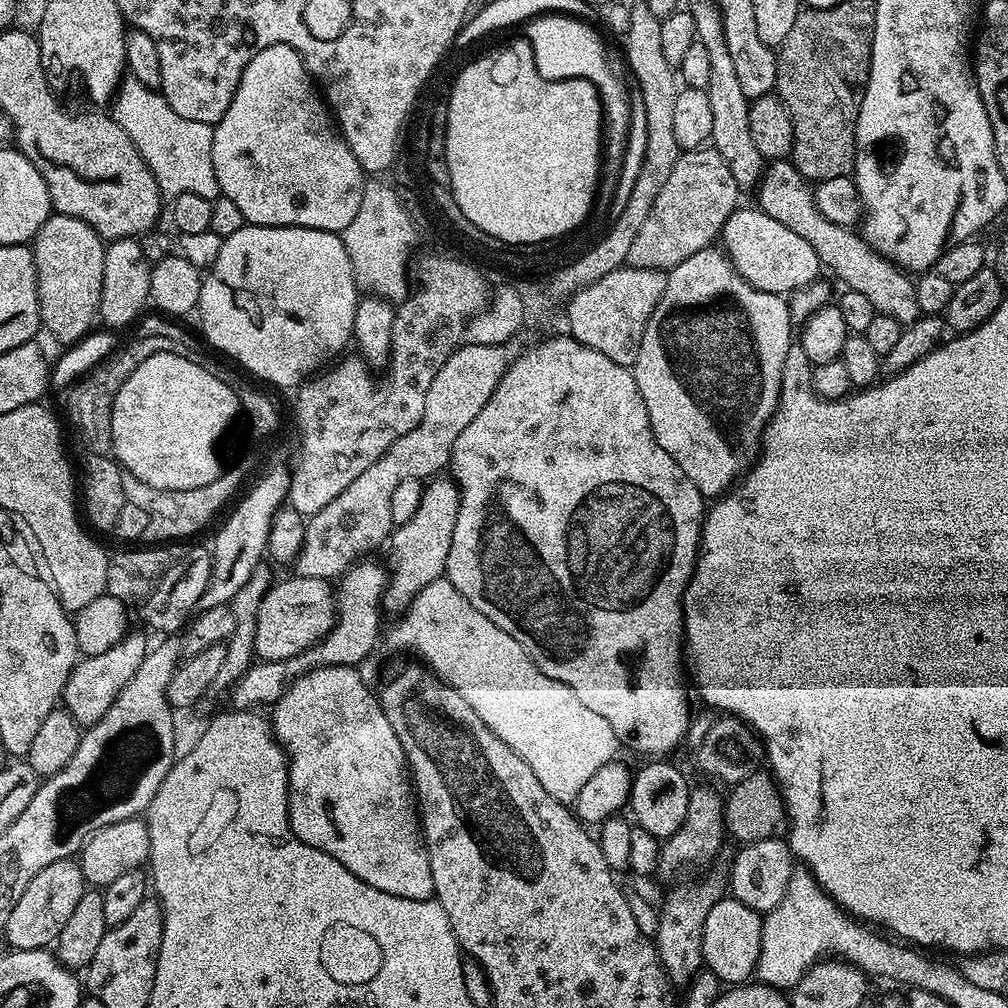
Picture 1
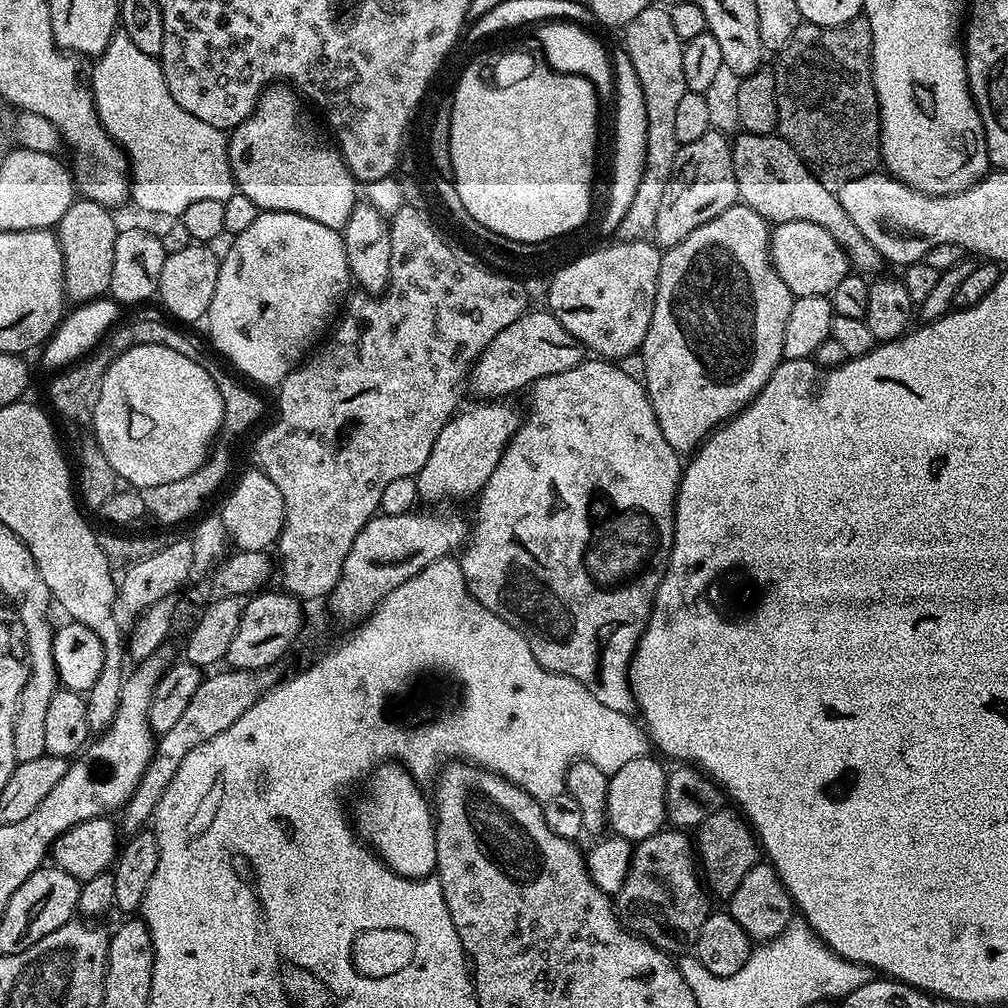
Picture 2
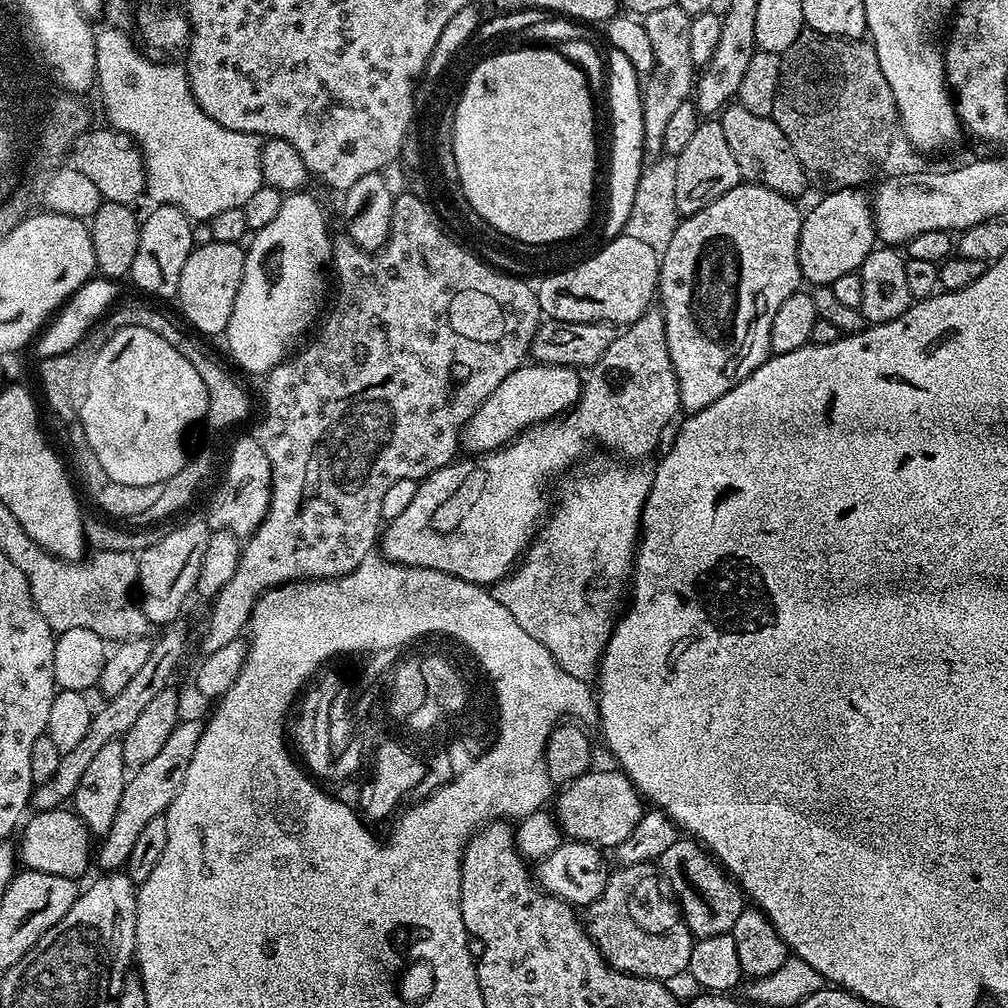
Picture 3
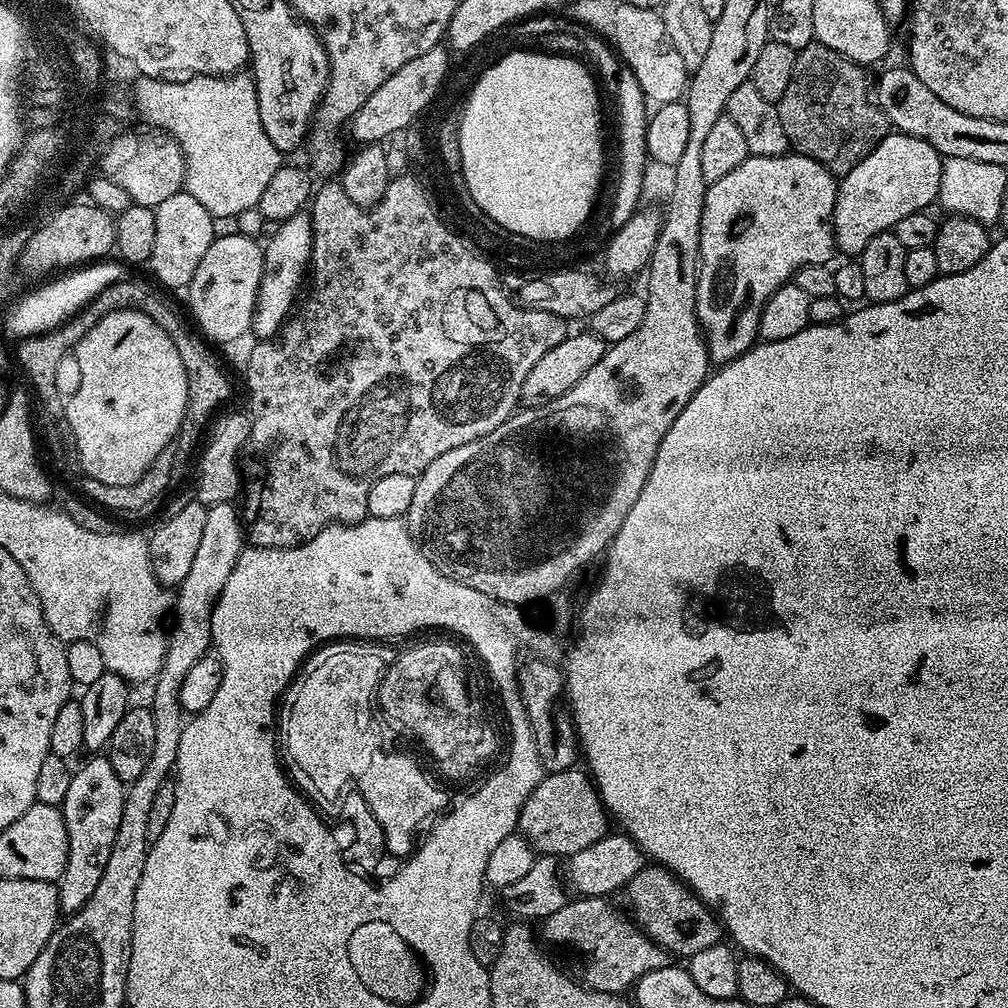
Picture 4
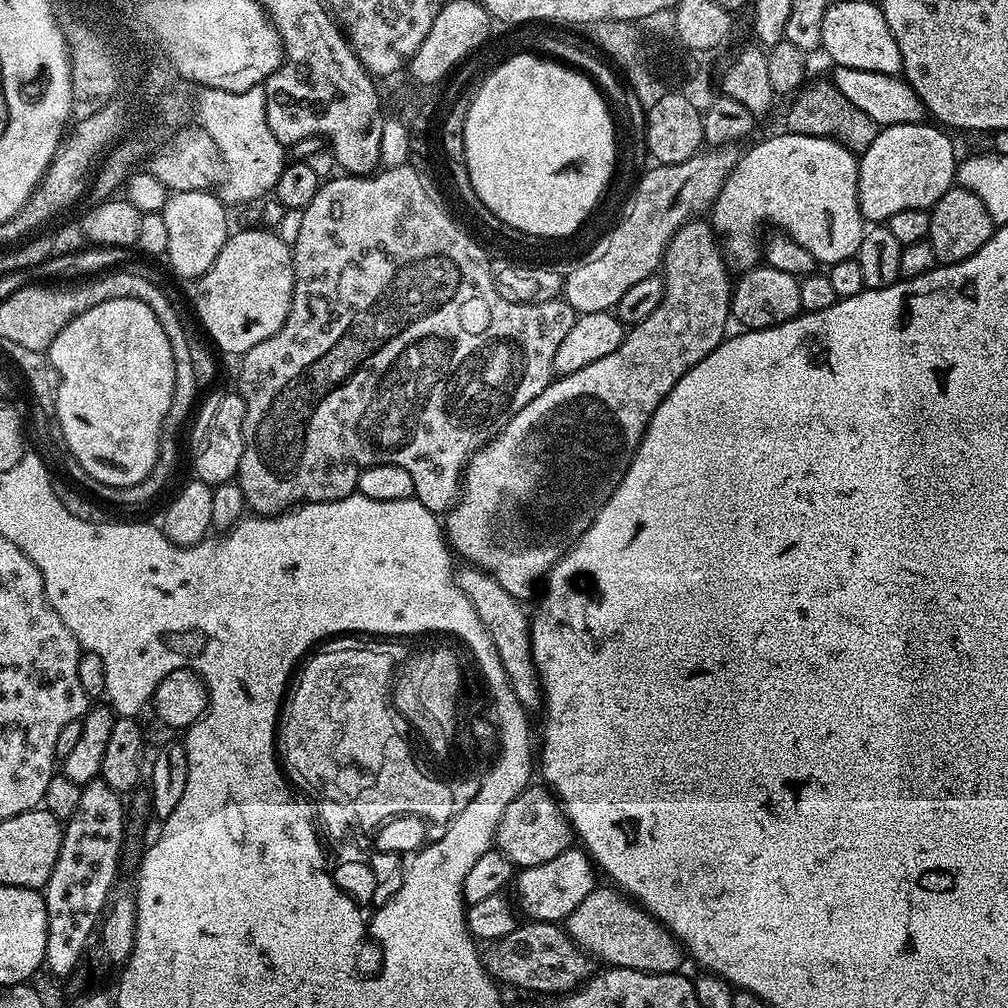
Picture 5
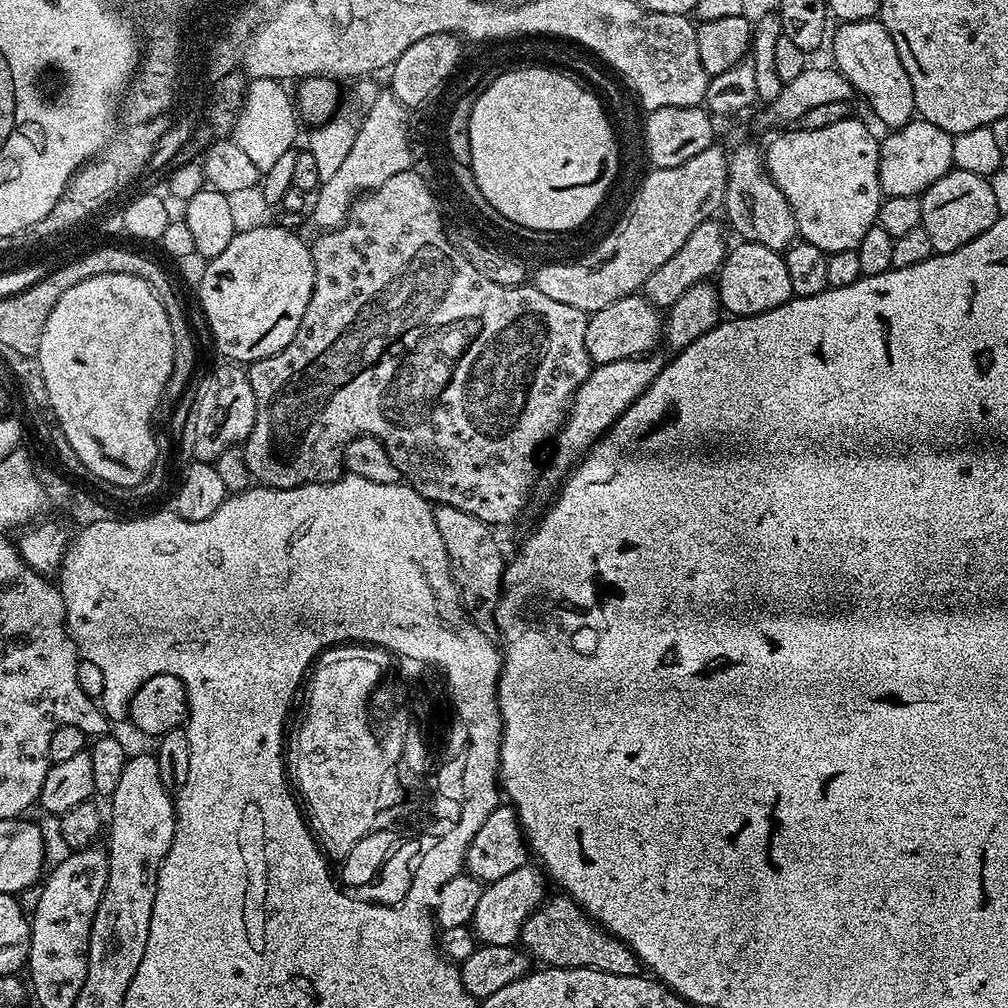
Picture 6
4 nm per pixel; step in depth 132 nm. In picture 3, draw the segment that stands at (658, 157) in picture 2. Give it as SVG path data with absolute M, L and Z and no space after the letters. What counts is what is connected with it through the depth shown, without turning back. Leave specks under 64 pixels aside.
M673 2L662 10L654 10L643 17L642 23L646 35L650 38L653 47L654 66L650 75L643 81L642 95L642 126L644 127L644 151L649 157L656 158L664 152L664 139L666 138L666 126L670 117L678 111L684 100L689 99L694 92L694 81L698 76L698 69L690 58L690 22L692 17L686 14L686 10L680 8L679 3Z

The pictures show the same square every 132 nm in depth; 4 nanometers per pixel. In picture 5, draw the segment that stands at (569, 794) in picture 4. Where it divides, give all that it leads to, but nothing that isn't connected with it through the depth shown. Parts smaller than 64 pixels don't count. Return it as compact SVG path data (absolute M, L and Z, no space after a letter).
M529 786L525 788L514 802L506 806L506 814L502 814L502 822L498 822L495 847L517 869L530 866L542 866L542 862L550 862L550 858L558 858L574 844L574 833L571 824L564 817L564 809L559 800L547 787Z

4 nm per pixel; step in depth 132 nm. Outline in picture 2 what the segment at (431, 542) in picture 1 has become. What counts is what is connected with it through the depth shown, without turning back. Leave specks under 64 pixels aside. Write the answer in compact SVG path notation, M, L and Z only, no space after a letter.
M500 398L476 403L480 404L457 411L446 422L446 426L442 426L430 450L430 458L426 458L426 466L422 466L422 470L414 477L418 497L428 500L464 500L467 496L475 497L486 486L490 474L494 474L505 444L510 443L520 428L522 416Z

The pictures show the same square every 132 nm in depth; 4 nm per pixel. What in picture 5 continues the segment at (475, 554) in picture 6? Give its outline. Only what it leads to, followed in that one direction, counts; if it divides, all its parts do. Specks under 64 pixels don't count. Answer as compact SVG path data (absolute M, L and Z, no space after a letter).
M468 566L464 573L459 573L458 583L461 592L470 598L470 606L474 606L482 626L486 626L486 634L490 634L490 642L494 642L494 650L502 662L502 670L506 670L506 678L518 702L525 710L539 709L542 704L540 676L532 657L532 628L529 613L524 613L525 605L502 590L489 572L475 566Z

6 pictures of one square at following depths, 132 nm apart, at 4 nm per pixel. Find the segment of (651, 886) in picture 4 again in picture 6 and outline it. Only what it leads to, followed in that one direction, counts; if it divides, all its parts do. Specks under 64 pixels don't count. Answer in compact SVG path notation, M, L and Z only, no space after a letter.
M567 894L556 895L560 896L554 897L553 900L552 897L545 899L539 908L532 911L530 918L526 918L526 922L520 928L519 947L527 952L535 963L537 960L537 965L550 968L589 968L590 970L602 970L606 974L618 974L619 976L641 975L640 959L617 936L605 932L591 916L584 913L579 904L573 902L571 896Z

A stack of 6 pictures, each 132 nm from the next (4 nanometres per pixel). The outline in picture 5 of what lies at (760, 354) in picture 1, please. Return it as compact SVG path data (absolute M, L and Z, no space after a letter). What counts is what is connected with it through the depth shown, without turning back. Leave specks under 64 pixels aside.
M785 131L784 136L772 136L769 140L760 140L748 153L741 155L737 159L734 170L726 178L726 182L722 186L722 190L718 194L718 198L712 201L710 209L710 224L715 234L722 241L723 251L726 253L727 259L733 264L737 264L737 269L747 270L753 267L755 258L758 256L758 248L756 252L756 235L760 232L760 224L773 224L773 229L779 230L783 235L789 236L794 242L798 242L798 246L806 246L806 250L810 250L810 254L814 254L814 258L824 266L831 266L839 260L851 260L855 257L856 251L862 246L862 238L866 231L866 221L864 215L860 212L858 206L858 190L856 183L858 182L858 166L860 161L857 153L851 152L845 144L839 144L837 140L830 138L822 138L821 136L803 136L802 134L794 134Z

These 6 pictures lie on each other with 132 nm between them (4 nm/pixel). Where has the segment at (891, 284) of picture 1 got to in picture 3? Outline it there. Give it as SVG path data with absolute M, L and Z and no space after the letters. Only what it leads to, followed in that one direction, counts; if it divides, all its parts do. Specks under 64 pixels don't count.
M732 102L719 113L718 119L726 134L726 142L738 162L740 175L747 183L765 184L778 194L800 198L804 188L809 187L808 176L802 170L802 162L798 162L790 142L786 142L782 130L778 130L771 116L750 114L750 110L740 103Z

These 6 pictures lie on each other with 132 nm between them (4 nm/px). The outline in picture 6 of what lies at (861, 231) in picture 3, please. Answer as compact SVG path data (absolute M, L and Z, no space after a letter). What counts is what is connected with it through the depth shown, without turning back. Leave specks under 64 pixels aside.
M913 118L906 126L887 135L880 140L878 158L878 182L884 196L920 196L938 178L952 171L953 135L934 126L934 122Z

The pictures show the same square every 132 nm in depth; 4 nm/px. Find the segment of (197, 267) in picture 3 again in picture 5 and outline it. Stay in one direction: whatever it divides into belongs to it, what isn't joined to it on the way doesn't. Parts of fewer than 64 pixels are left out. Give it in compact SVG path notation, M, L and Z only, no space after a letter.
M260 226L249 232L233 231L214 258L214 266L195 281L196 312L217 349L243 354L250 346L266 342L270 334L278 334L286 322L294 290L292 250L287 239L276 235L280 234Z

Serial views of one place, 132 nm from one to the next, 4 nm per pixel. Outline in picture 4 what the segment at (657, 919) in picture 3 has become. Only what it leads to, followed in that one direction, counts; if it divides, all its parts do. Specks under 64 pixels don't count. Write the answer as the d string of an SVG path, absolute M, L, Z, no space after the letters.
M603 896L569 899L562 910L554 910L554 914L542 921L543 939L572 952L577 960L575 975L584 987L596 992L624 994L652 970L669 967L670 957L663 948L653 944L635 919L624 917L612 902Z

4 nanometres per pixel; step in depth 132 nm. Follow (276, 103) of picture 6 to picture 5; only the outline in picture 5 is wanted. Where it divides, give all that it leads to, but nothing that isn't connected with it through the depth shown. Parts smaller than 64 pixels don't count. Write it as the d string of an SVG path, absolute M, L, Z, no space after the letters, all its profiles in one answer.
M257 86L245 92L204 88L201 93L195 101L194 112L198 118L200 115L199 127L204 128L210 138L214 138L226 169L226 175L218 185L220 199L225 205L233 206L267 197L275 189L284 169L286 148L278 142L278 138L274 138L266 122L263 87Z

